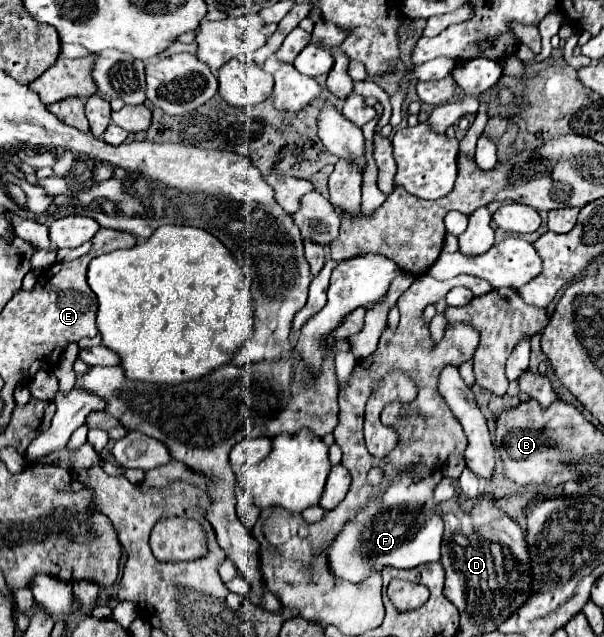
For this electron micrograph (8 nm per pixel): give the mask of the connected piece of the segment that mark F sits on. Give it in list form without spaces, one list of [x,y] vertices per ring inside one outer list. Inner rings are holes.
[[[415,466],[401,472],[383,498],[365,506],[349,524],[345,524],[341,534],[329,546],[327,556],[331,570],[343,580],[361,582],[371,574],[371,566],[383,570],[385,566],[415,568],[421,564],[439,562],[443,520],[433,510],[433,490],[441,478],[441,470],[427,470],[425,466]],[[421,546],[425,546],[425,556],[429,556],[427,562],[421,562]]]

